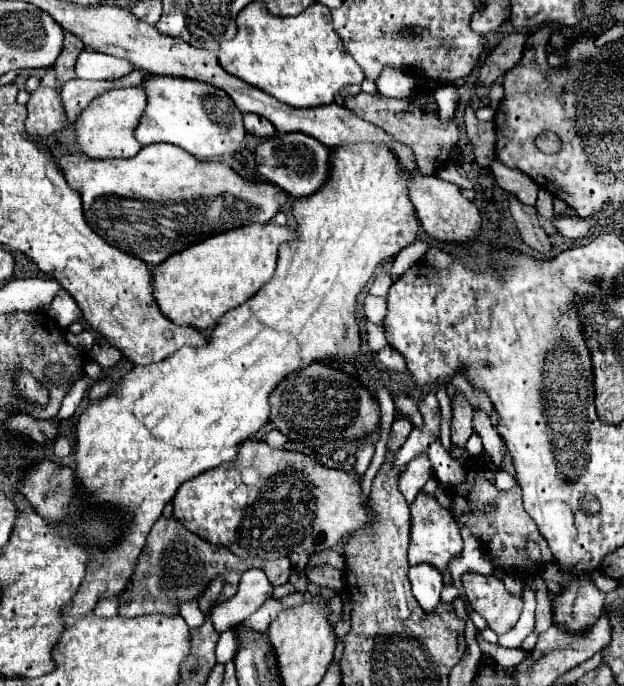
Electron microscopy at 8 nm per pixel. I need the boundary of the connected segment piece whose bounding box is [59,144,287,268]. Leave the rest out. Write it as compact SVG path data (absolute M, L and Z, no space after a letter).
M173 144L143 146L133 158L95 160L65 150L59 164L83 200L87 224L111 246L155 268L207 236L251 222L269 222L287 194L267 182L247 182L227 164L205 164Z

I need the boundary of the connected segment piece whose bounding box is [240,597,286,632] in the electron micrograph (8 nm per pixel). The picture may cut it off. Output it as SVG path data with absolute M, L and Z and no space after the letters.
M271 597L264 602L257 612L240 624L241 626L247 626L247 628L253 628L253 630L265 632L281 613L281 610L283 611L285 608L286 606L281 605L279 601Z

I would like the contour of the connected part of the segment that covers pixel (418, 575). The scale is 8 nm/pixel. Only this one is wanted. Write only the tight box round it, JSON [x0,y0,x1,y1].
[407,564,441,612]

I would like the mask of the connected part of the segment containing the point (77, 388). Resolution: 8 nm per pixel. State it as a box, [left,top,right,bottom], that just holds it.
[57,376,91,420]

